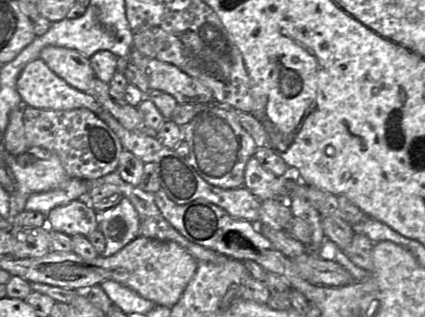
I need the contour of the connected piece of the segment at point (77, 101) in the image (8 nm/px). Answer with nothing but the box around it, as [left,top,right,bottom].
[17,58,103,114]

